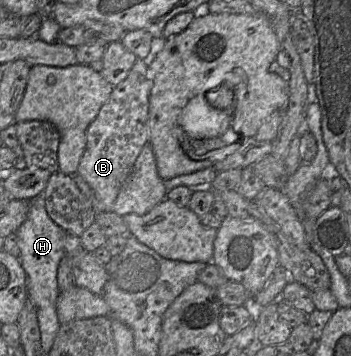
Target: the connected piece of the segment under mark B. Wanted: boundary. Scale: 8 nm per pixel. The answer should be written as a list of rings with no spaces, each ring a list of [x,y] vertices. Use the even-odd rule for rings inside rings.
[[[137,59],[128,76],[114,87],[86,134],[86,148],[76,174],[93,190],[97,210],[113,211],[116,198],[142,148],[149,142],[149,99],[152,87],[148,60]]]

